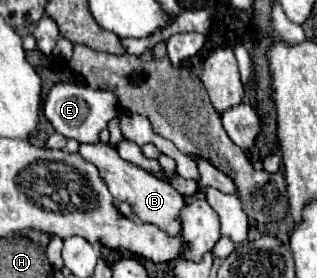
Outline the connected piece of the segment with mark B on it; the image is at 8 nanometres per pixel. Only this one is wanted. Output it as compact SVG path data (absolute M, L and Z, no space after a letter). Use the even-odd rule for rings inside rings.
M95 142L95 144L81 144L79 146L79 154L83 156L83 160L91 162L97 166L99 170L99 176L103 178L103 182L107 184L111 196L119 202L127 202L131 204L131 210L133 214L141 220L141 222L149 222L149 224L155 224L167 232L171 232L171 236L179 234L179 212L185 204L185 198L165 180L159 180L155 178L153 174L125 162L115 148L111 148L109 144L103 144L103 142Z

